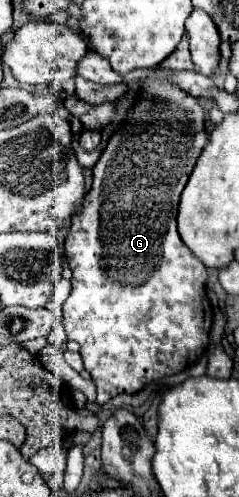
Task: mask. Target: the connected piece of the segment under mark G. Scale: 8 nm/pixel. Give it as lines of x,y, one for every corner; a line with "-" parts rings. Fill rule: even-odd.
145,80
127,124
111,136
93,168
93,186
83,210
71,218
65,256
73,270
73,288
63,306
63,326
67,338
81,344
83,366
97,386
97,404
107,404
123,392
139,392
163,376
181,372
209,346
213,308
205,294
207,268
183,244
175,224
179,196
207,144
203,120
205,114
193,96
177,86

